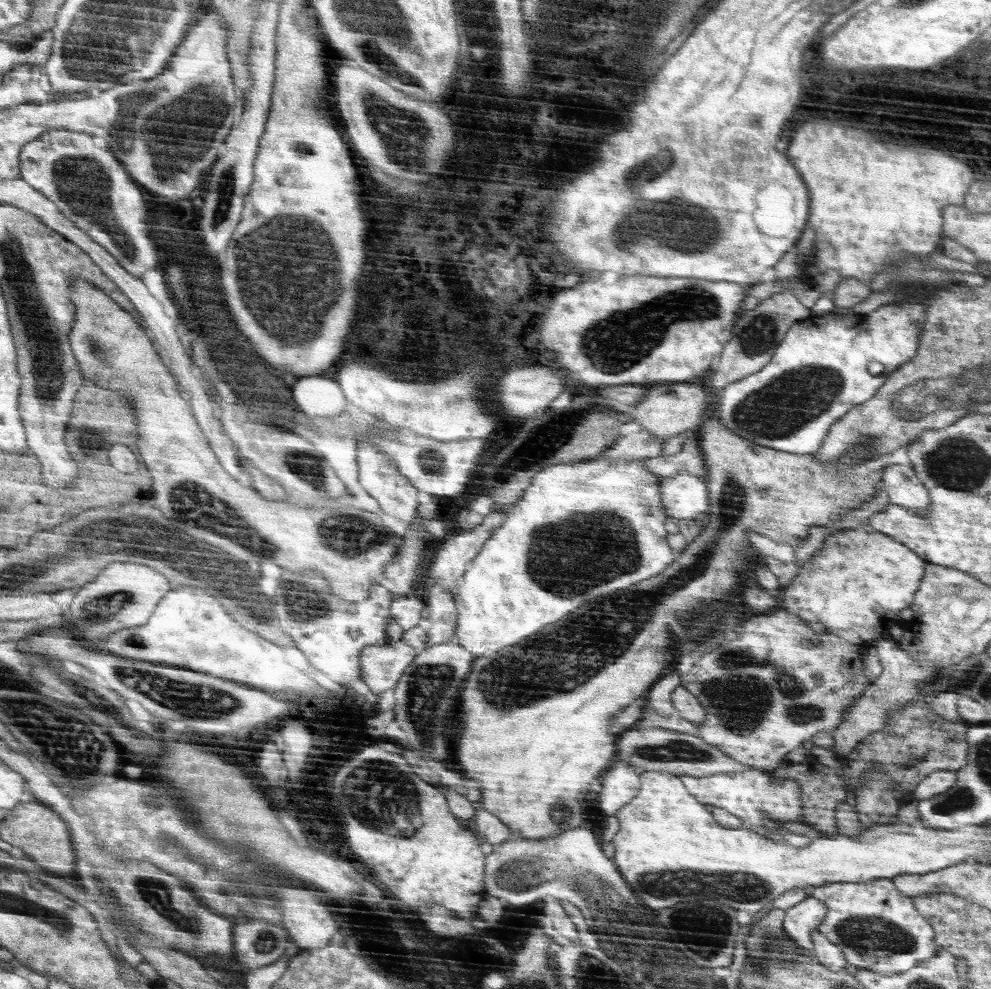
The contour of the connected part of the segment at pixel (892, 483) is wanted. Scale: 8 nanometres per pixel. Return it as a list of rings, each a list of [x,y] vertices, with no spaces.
[[[900,464],[887,466],[880,486],[892,504],[906,506],[916,514],[927,514],[929,511],[931,505],[929,492],[910,466]]]

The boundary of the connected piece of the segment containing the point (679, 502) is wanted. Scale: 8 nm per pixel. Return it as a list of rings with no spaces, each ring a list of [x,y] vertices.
[[[680,471],[663,479],[662,504],[672,520],[693,519],[710,506],[707,481]]]

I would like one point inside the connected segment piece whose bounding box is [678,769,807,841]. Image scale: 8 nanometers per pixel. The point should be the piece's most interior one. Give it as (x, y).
(752, 795)

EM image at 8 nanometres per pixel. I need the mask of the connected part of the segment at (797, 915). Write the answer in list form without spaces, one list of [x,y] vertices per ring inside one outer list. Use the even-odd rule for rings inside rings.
[[[806,897],[787,910],[783,930],[787,931],[788,939],[792,939],[792,943],[796,943],[796,947],[800,947],[800,951],[804,951],[804,955],[810,958],[815,958],[811,934],[824,921],[827,913],[824,902],[812,897]]]

